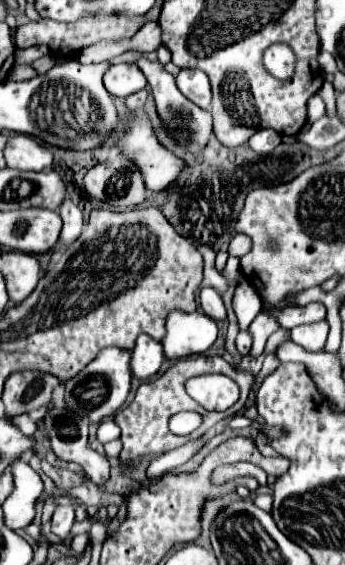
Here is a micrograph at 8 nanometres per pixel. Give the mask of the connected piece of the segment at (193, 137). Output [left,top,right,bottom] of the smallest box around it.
[137,59,213,155]

